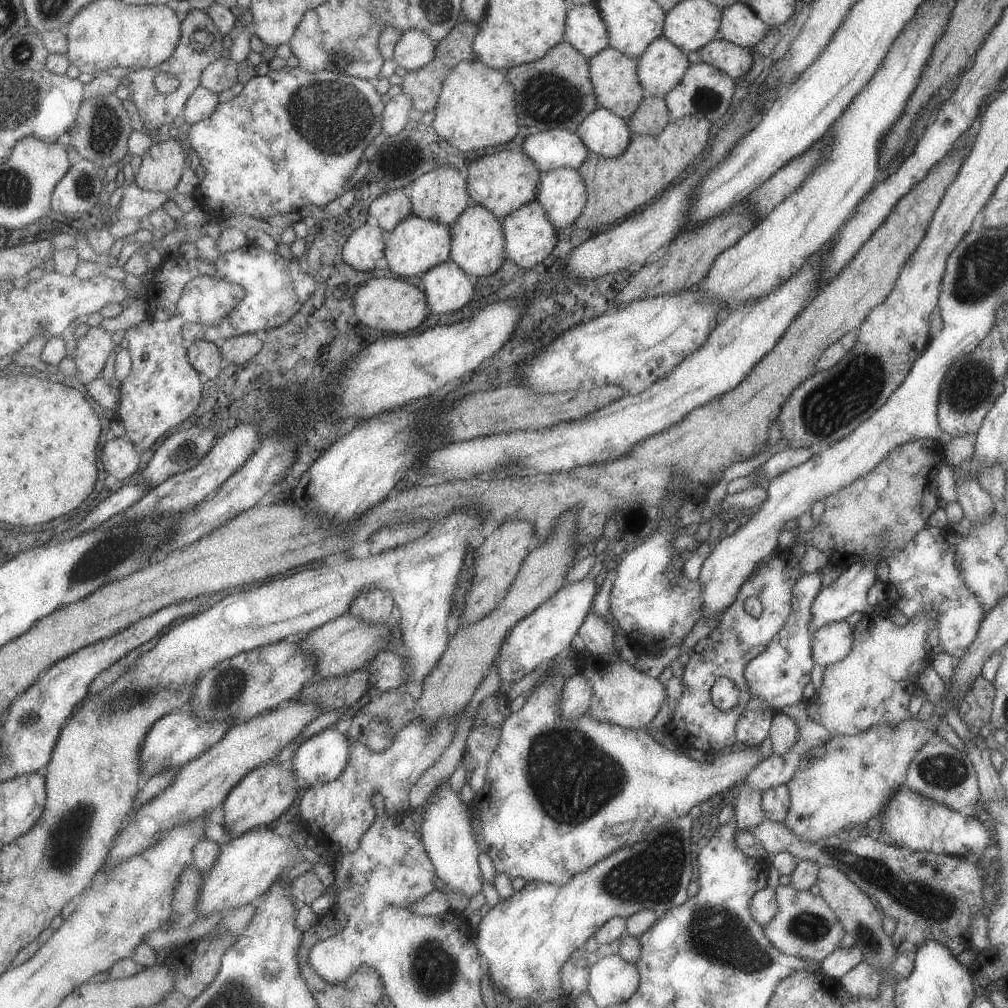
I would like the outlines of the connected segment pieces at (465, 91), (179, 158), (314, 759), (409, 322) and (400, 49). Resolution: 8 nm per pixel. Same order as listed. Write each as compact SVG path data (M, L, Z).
M463 61L452 70L444 82L444 90L435 109L432 123L435 130L465 152L509 144L521 132L516 86L508 79L506 72L481 61Z
M177 136L158 143L141 157L142 163L135 174L136 183L148 191L175 192L188 157Z
M328 728L305 740L294 760L300 783L309 789L315 782L333 782L345 772L352 758L352 740L336 729Z
M396 277L369 279L357 291L355 304L357 316L361 316L361 322L375 328L375 330L383 330L383 334L387 332L399 332L401 334L401 332L415 330L429 318L429 314L432 312L424 289L421 290L415 284L409 284L409 282Z
M407 29L397 43L395 62L408 72L418 71L433 62L438 44L421 29Z

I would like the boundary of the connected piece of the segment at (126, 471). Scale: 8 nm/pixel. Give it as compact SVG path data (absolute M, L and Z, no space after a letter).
M112 437L102 448L102 464L115 479L125 480L141 468L141 450L130 439Z

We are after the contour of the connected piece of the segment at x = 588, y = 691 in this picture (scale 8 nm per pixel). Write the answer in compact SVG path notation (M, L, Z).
M573 675L566 680L564 693L561 699L561 710L569 720L581 718L588 712L592 699L592 687L583 675Z

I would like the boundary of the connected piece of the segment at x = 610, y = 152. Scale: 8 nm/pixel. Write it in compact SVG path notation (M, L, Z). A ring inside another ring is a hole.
M601 106L583 120L578 133L589 151L604 157L623 155L633 135L626 120Z

